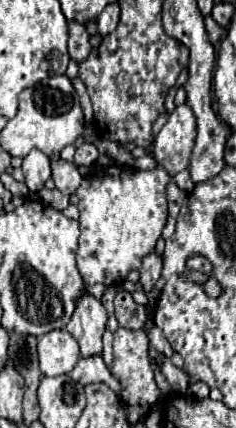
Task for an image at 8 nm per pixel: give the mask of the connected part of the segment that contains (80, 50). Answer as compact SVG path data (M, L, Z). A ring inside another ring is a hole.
M69 23L69 55L77 63L83 61L91 51L89 33L83 23Z

